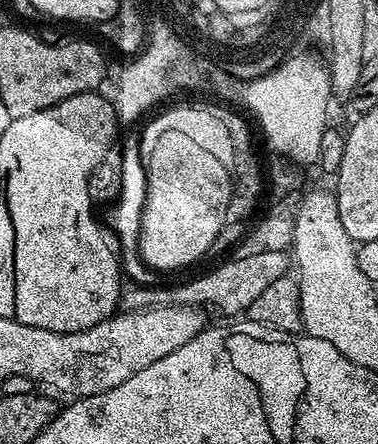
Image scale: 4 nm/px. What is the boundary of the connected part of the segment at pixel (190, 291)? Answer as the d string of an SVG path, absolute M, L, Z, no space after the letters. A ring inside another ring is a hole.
M282 251L258 253L244 258L237 256L196 279L170 289L139 285L131 286L130 289L125 288L121 294L121 306L125 310L144 310L155 306L207 307L206 305L210 305L226 315L243 314L259 294L263 293L273 281L278 281L278 277L289 274L289 271L289 256Z

